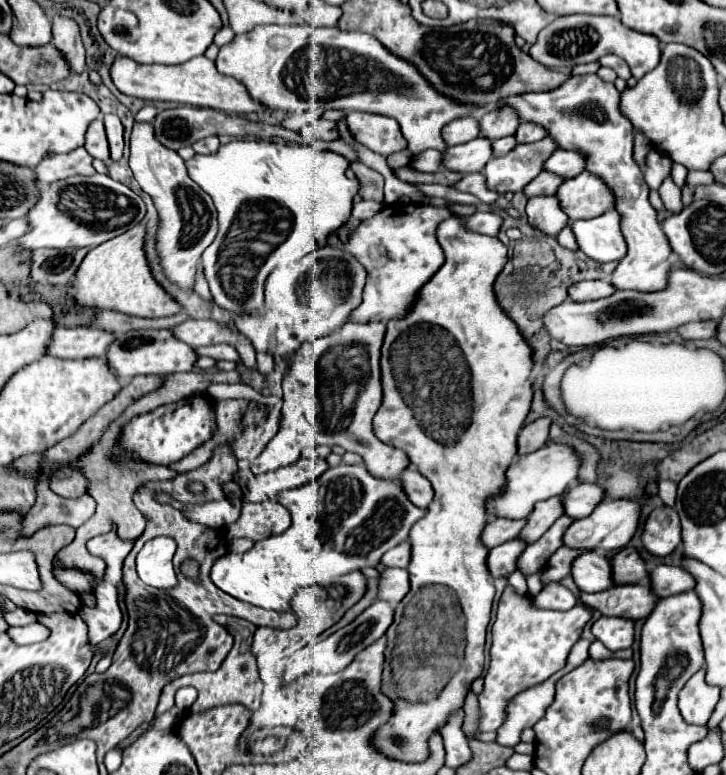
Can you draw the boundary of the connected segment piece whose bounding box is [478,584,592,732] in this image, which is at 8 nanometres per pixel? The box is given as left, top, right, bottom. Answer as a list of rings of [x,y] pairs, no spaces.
[[[508,584],[498,604],[498,616],[492,626],[490,670],[484,678],[484,692],[478,696],[482,712],[480,716],[482,732],[496,732],[502,726],[506,718],[506,706],[516,694],[534,684],[546,682],[552,674],[564,668],[570,648],[574,646],[574,642],[578,642],[584,626],[592,618],[592,610],[582,604],[576,604],[568,612],[556,612],[536,608],[532,604],[532,598],[526,596],[528,594],[522,596]]]

